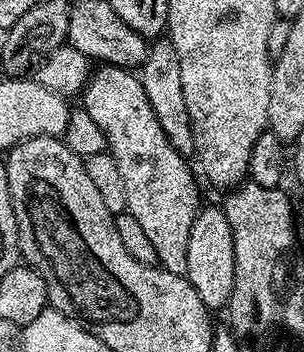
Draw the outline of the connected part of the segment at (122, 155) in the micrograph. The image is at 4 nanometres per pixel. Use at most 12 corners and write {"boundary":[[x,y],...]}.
{"boundary":[[99,65],[81,110],[107,138],[169,273],[187,274],[201,200],[142,78]]}

